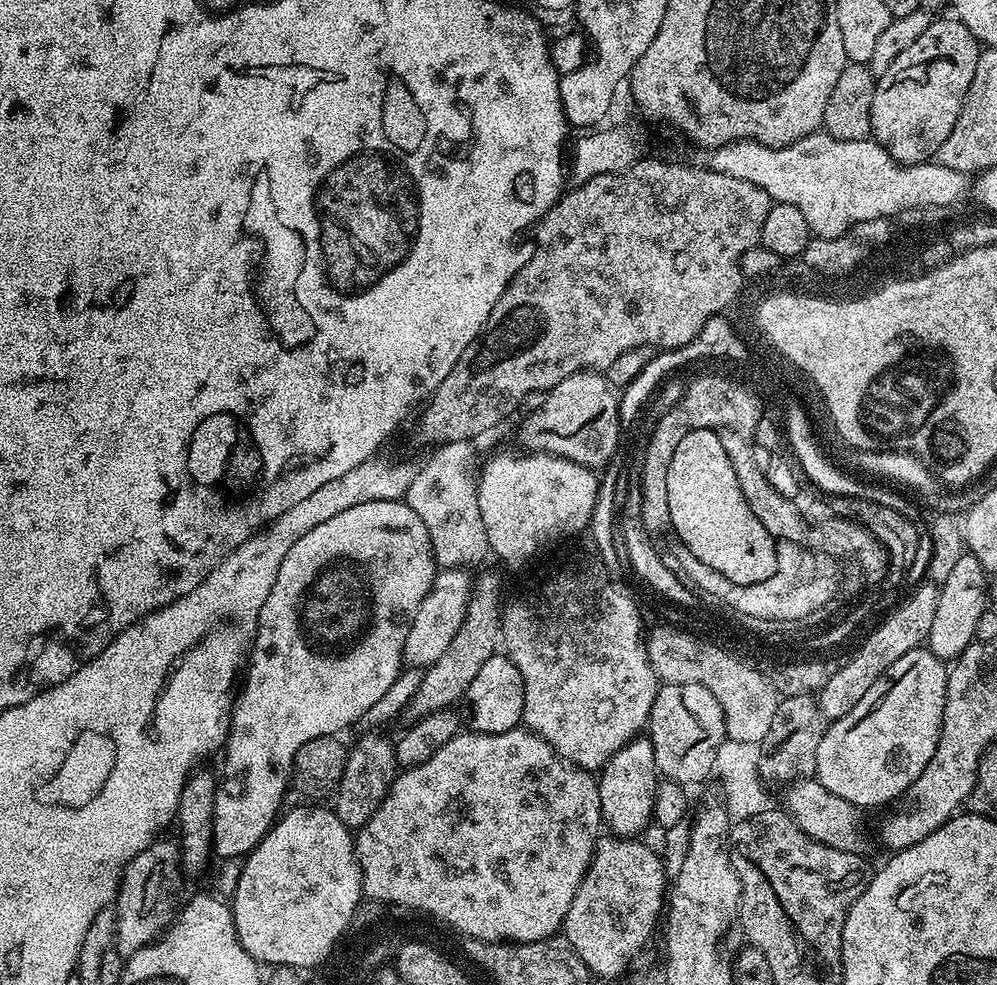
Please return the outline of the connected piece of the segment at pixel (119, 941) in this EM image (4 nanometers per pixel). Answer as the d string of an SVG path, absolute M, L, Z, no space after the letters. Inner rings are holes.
M157 838L152 844L142 850L129 864L124 871L124 877L120 879L120 890L114 901L116 914L116 942L115 951L127 958L142 950L148 944L155 944L162 933L171 925L178 912L176 895L180 892L180 880L182 881L182 869L180 867L180 846L175 839L164 840Z

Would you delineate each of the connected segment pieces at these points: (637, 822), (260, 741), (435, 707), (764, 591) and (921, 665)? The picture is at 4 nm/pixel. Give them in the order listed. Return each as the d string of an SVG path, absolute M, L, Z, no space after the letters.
M648 738L632 740L618 754L611 756L598 772L600 819L611 835L621 838L640 838L654 820L654 794L658 773L654 747Z
M379 500L378 502L362 502L362 506L350 506L350 510L342 510L342 514L334 514L322 526L314 526L314 530L302 534L298 542L286 558L282 558L282 567L278 570L278 578L274 578L274 586L270 590L270 598L266 598L266 606L262 606L262 614L258 618L256 638L252 641L250 659L246 664L248 681L238 692L238 699L232 705L232 725L228 728L228 743L222 749L224 756L224 776L219 781L214 802L214 852L219 856L237 856L243 858L258 846L258 842L272 829L281 815L280 803L284 800L284 791L290 788L292 763L302 746L310 742L310 738L320 736L336 736L343 728L359 725L362 714L394 686L394 682L402 671L406 634L410 634L410 626L414 622L414 614L418 614L418 606L422 606L422 598L436 581L438 567L435 554L431 550L430 535L422 524L421 518L404 500Z
M484 572L474 580L472 597L466 610L466 618L462 626L458 626L458 634L454 634L454 642L438 658L423 671L422 679L414 698L410 698L408 707L402 716L408 722L426 718L435 711L451 709L468 695L470 682L478 678L478 670L486 666L491 656L497 655L500 639L500 617L502 615L502 599L500 600L500 580L492 572Z
M780 540L776 545L776 569L774 574L770 574L770 578L766 578L766 582L731 585L730 595L732 601L736 603L736 608L740 608L741 612L760 617L763 622L770 622L770 620L782 622L786 618L798 618L825 609L833 601L832 595L840 584L841 565L832 556L833 561L826 553L816 551L820 550L796 544L793 540Z
M926 646L902 654L902 658L898 658L898 662L887 668L878 682L866 690L866 695L859 700L858 706L854 706L854 710L850 710L850 714L831 721L825 727L822 742L818 742L815 779L820 780L830 794L846 798L846 802L861 810L880 808L883 804L891 805L899 801L922 774L922 770L926 770L926 762L934 758L946 706L949 671L949 665L939 660Z

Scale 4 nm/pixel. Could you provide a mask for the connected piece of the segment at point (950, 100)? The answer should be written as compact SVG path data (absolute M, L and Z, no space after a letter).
M949 18L949 20L933 19L932 24L926 26L926 34L921 34L912 45L906 46L906 50L902 50L902 54L898 54L898 58L894 58L894 62L890 62L890 66L877 79L874 102L870 106L871 139L885 148L897 164L923 164L931 161L935 157L936 151L942 146L942 142L946 142L946 138L950 138L950 130L954 130L954 122L958 122L960 112L964 108L964 95L970 90L970 82L974 82L974 70L978 70L978 58L981 51L980 41L974 38L974 34L970 34L970 30L966 30L966 26L961 20L955 18Z

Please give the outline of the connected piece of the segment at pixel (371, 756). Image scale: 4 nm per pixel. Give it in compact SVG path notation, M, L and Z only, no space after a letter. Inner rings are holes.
M368 730L363 733L364 737L357 742L356 749L353 747L348 753L342 782L335 790L334 811L349 830L360 829L372 817L398 775L393 741L388 741L382 733L380 730Z

